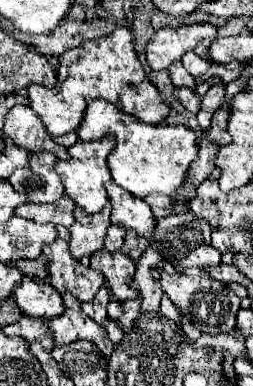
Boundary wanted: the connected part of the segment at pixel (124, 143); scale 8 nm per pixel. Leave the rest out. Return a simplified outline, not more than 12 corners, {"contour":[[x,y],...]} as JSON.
{"contour":[[107,100],[77,136],[115,134],[113,182],[173,196],[197,158],[189,126],[145,124]]}

